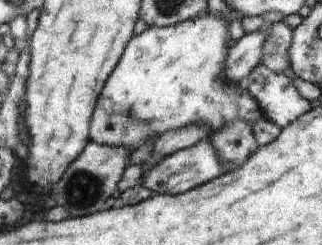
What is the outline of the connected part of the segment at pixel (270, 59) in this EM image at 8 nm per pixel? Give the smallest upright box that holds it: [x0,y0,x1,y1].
[260,21,293,73]

